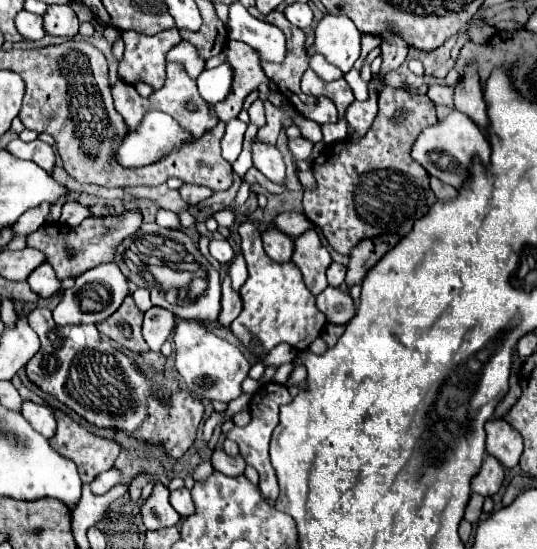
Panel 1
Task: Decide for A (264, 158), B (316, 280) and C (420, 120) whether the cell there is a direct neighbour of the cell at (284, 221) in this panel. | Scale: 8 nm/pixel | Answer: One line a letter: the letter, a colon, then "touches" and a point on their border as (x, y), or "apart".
A: apart
B: touches (304, 232)
C: touches (309, 219)

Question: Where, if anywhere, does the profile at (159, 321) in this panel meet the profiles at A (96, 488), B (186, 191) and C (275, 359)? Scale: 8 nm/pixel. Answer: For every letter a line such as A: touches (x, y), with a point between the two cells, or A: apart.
A: apart
B: apart
C: apart

